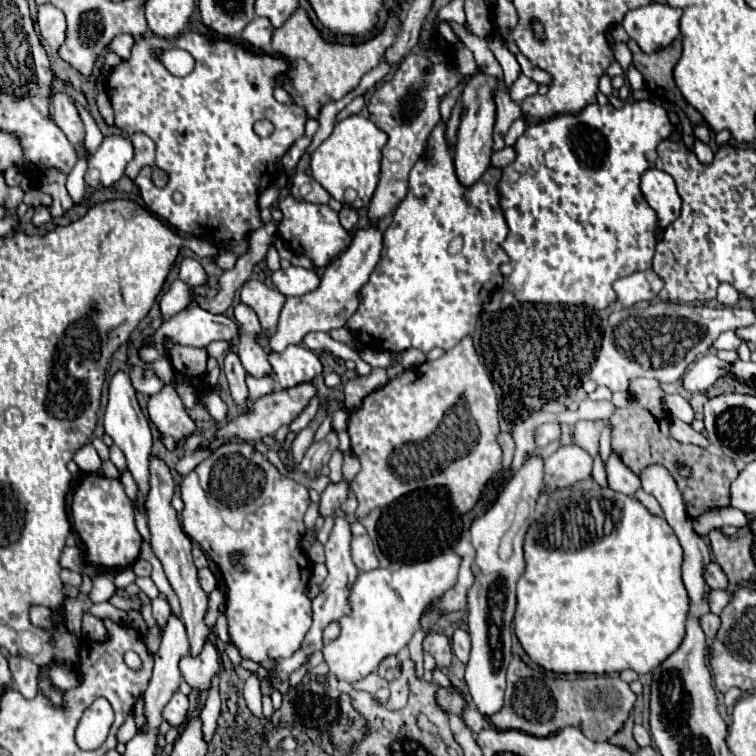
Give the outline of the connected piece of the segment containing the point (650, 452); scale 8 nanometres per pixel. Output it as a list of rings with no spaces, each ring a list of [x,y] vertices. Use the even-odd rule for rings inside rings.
[[[634,379],[630,383],[630,391],[634,393],[628,407],[616,409],[616,413],[608,419],[612,423],[612,449],[622,457],[622,461],[638,475],[644,467],[652,463],[664,465],[678,483],[678,489],[684,495],[684,503],[688,515],[692,519],[700,517],[708,509],[728,507],[730,505],[730,483],[736,479],[738,469],[732,461],[716,457],[702,447],[682,445],[668,431],[668,415],[660,407],[664,391],[656,379]],[[680,465],[690,469],[688,477],[680,475]]]

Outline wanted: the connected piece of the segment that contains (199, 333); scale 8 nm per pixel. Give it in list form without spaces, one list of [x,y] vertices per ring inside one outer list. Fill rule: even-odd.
[[[190,307],[190,309],[184,309],[180,311],[178,315],[170,317],[168,321],[164,321],[148,339],[146,343],[138,349],[138,357],[146,363],[152,363],[160,357],[168,357],[168,349],[166,349],[166,341],[172,341],[176,345],[190,345],[190,347],[206,347],[208,343],[212,341],[218,341],[218,339],[224,339],[224,341],[230,341],[232,337],[238,335],[238,325],[234,319],[228,319],[226,315],[214,315],[214,313],[208,313],[200,307]]]

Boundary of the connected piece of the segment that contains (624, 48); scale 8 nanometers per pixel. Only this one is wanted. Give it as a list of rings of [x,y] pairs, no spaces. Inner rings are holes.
[[[618,42],[612,47],[614,58],[622,66],[625,72],[627,72],[631,62],[632,53],[628,48],[627,43]]]

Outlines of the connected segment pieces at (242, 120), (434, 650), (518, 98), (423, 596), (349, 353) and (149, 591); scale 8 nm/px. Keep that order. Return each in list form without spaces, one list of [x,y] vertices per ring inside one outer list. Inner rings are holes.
[[[184,33],[176,39],[162,37],[142,37],[132,47],[132,57],[122,61],[108,77],[108,95],[112,101],[116,127],[124,133],[146,133],[156,143],[156,165],[164,169],[170,177],[164,189],[152,183],[152,169],[144,167],[134,183],[140,187],[144,205],[166,223],[182,233],[206,239],[210,243],[226,243],[230,239],[248,237],[252,231],[262,227],[258,211],[258,195],[268,189],[276,177],[276,159],[282,157],[290,145],[304,135],[306,111],[298,105],[282,105],[274,99],[274,79],[288,69],[282,57],[258,55],[242,45],[224,39],[208,39],[200,33]],[[164,49],[186,49],[196,65],[186,77],[174,77],[160,61]],[[258,119],[270,119],[274,123],[274,133],[270,137],[258,137],[254,133],[254,123]]]
[[[428,633],[424,639],[424,651],[428,651],[438,667],[448,667],[452,659],[452,649],[450,649],[450,639],[442,633]]]
[[[518,75],[518,79],[510,85],[510,97],[516,101],[516,103],[522,103],[526,97],[534,95],[538,91],[538,83],[528,79],[526,75]]]
[[[446,551],[430,561],[410,563],[398,567],[396,571],[374,569],[360,573],[354,587],[350,589],[352,613],[340,619],[340,637],[322,647],[328,673],[316,677],[316,681],[326,683],[328,677],[364,679],[376,671],[384,657],[402,651],[412,635],[420,629],[420,617],[430,607],[430,603],[456,585],[458,565],[460,557],[454,551]]]
[[[308,333],[306,339],[304,339],[304,345],[310,349],[310,351],[324,351],[332,357],[338,357],[338,359],[352,359],[360,365],[360,375],[368,375],[372,371],[372,367],[368,363],[364,363],[358,353],[338,341],[334,341],[328,333]]]
[[[137,577],[135,584],[148,596],[149,599],[153,600],[160,594],[157,587],[150,577]]]

